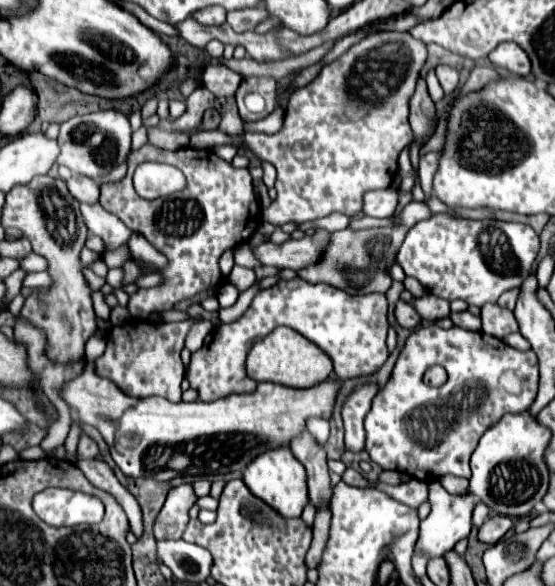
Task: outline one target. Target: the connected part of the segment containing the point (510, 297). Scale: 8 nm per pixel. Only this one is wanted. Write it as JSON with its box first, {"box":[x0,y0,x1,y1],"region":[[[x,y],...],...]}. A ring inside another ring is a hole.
{"box":[498,288,520,310],"region":[[[518,288],[508,290],[506,294],[502,294],[502,298],[498,298],[498,306],[508,308],[508,310],[514,310],[514,304],[516,304],[516,300],[518,300],[518,294],[520,294]]]}

